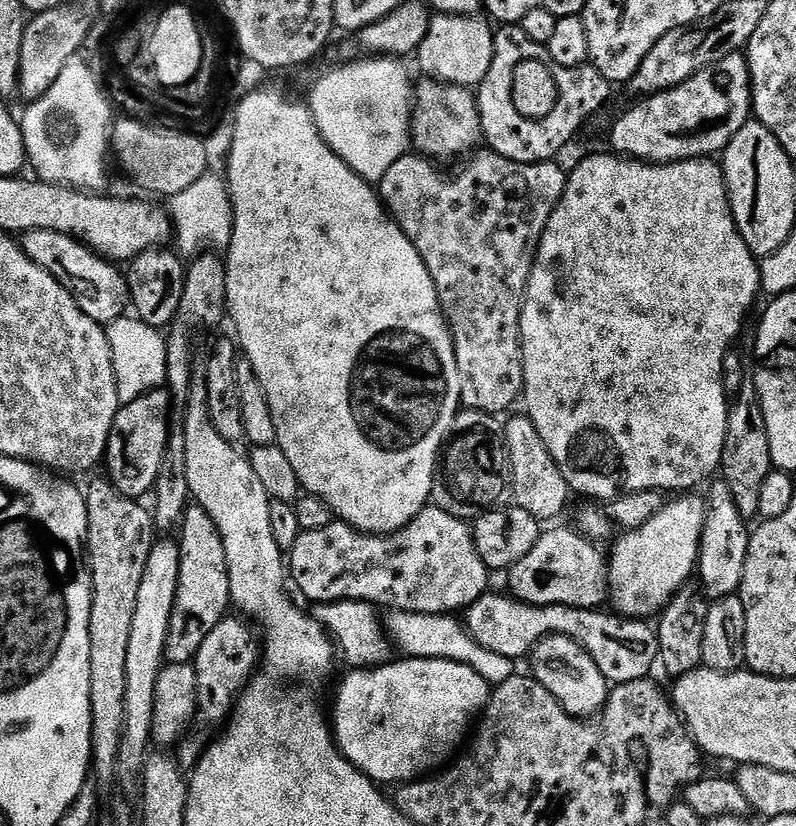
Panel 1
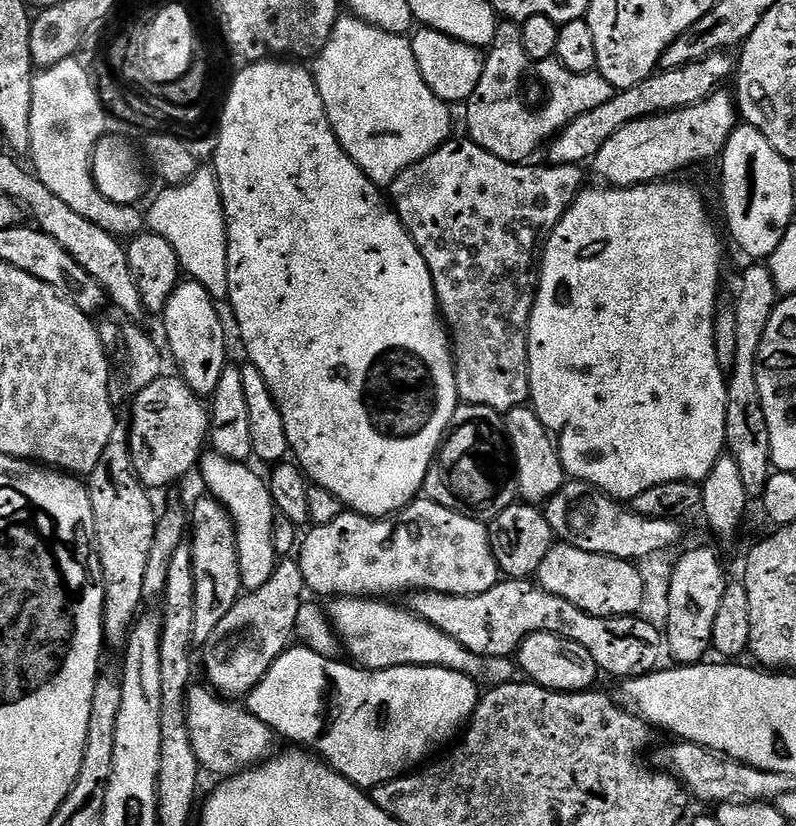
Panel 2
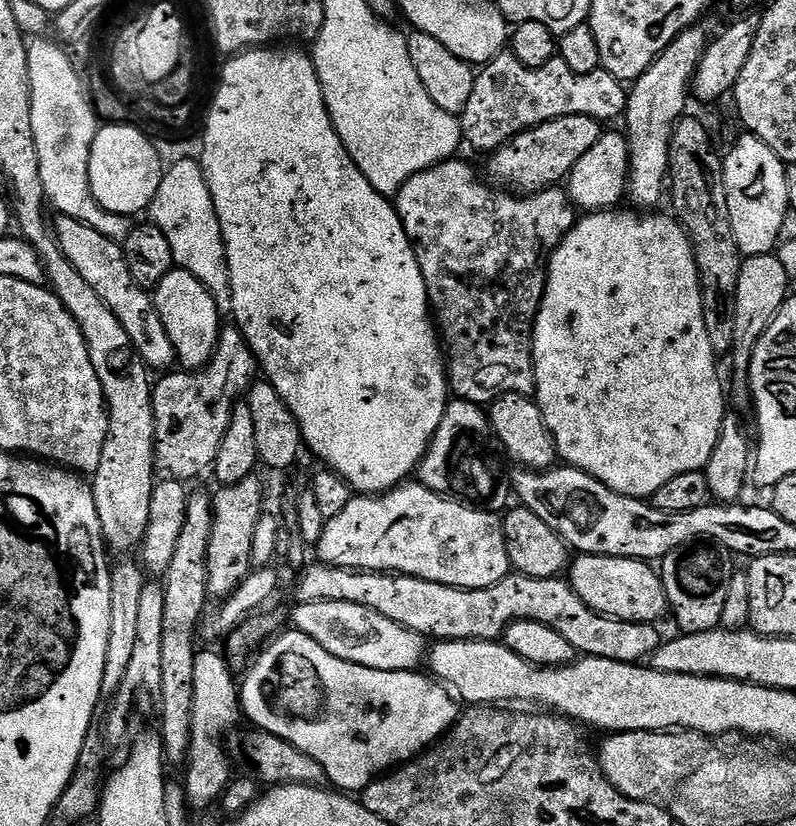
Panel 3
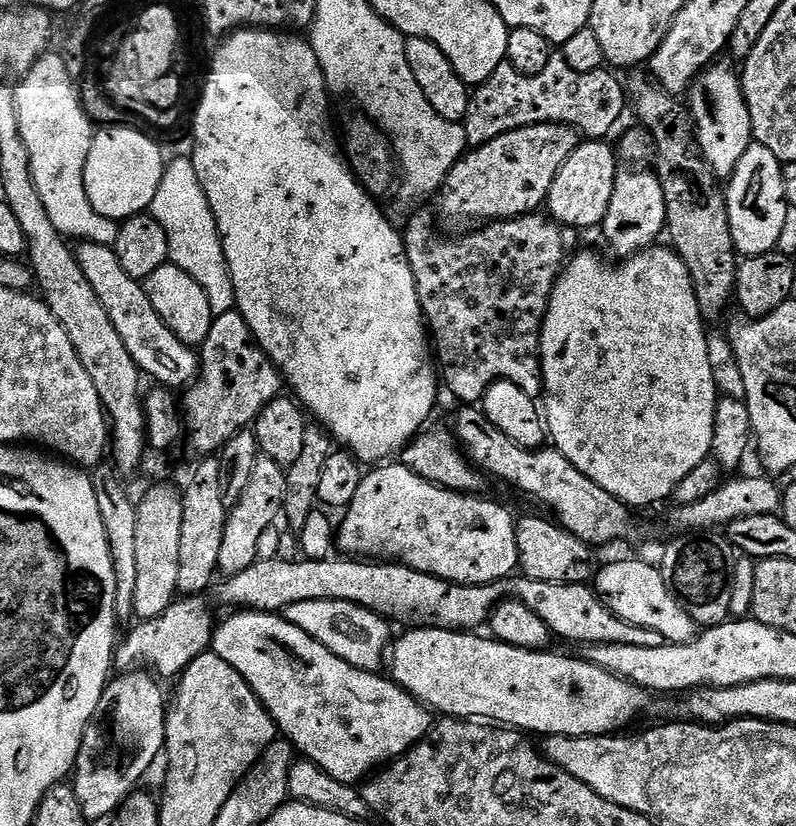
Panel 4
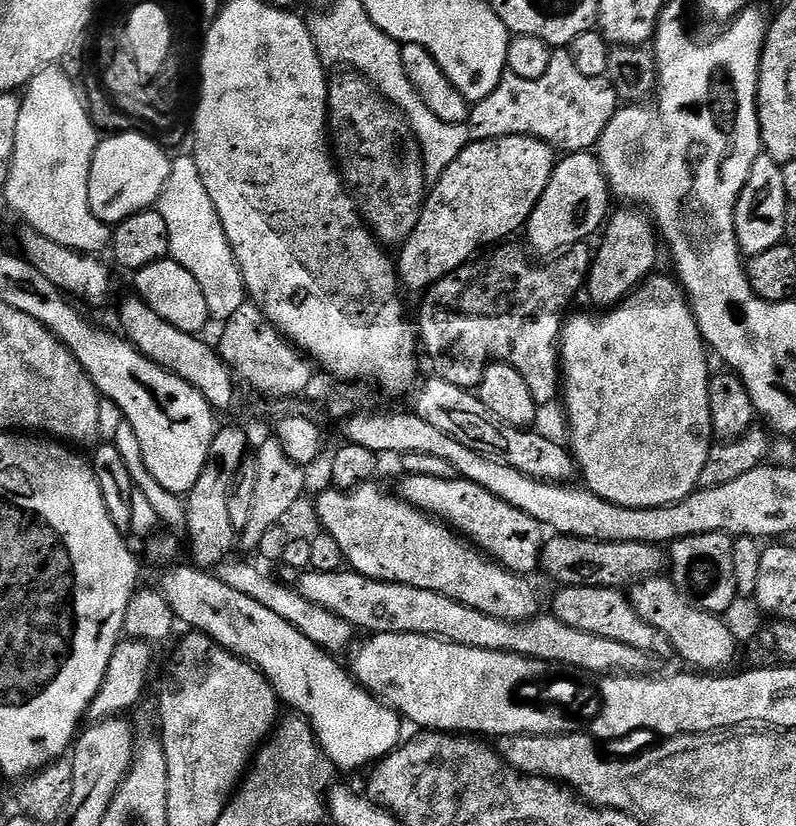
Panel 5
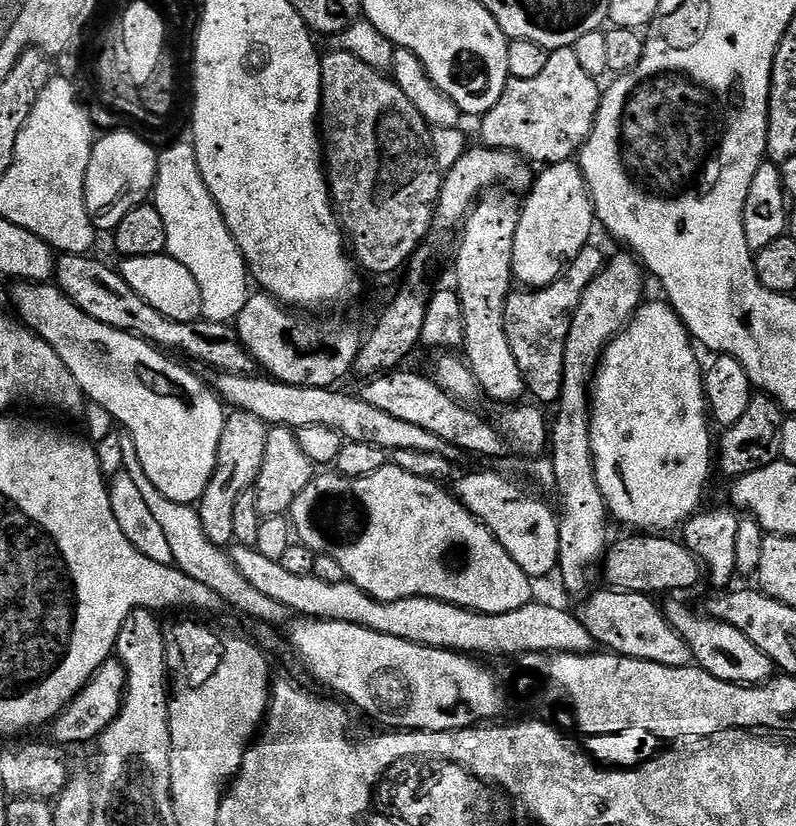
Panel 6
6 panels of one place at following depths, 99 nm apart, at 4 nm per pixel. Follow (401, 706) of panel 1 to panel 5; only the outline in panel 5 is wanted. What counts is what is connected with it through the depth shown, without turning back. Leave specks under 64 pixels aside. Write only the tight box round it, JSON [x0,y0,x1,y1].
[162,566,401,772]

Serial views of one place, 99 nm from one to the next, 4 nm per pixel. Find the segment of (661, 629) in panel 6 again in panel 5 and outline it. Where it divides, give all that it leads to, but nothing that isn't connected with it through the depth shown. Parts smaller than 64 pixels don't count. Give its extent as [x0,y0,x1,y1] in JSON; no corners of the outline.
[551,588,672,658]

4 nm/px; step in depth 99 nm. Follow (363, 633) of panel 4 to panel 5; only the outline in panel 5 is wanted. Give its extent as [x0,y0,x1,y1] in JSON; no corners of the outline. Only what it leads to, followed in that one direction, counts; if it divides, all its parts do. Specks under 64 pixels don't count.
[218,559,354,654]

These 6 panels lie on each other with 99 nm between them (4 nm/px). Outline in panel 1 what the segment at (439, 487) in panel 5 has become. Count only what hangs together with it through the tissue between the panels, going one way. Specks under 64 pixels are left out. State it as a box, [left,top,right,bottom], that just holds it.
[290,506,490,616]

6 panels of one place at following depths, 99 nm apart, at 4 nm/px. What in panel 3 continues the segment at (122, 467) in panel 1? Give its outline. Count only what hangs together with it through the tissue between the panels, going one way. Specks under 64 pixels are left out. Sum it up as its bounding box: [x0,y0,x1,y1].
[152,326,258,482]

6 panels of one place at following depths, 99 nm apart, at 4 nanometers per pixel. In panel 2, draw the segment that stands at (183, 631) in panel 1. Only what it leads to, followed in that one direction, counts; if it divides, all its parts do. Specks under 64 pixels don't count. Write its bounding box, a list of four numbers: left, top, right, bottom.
[190,494,242,646]

